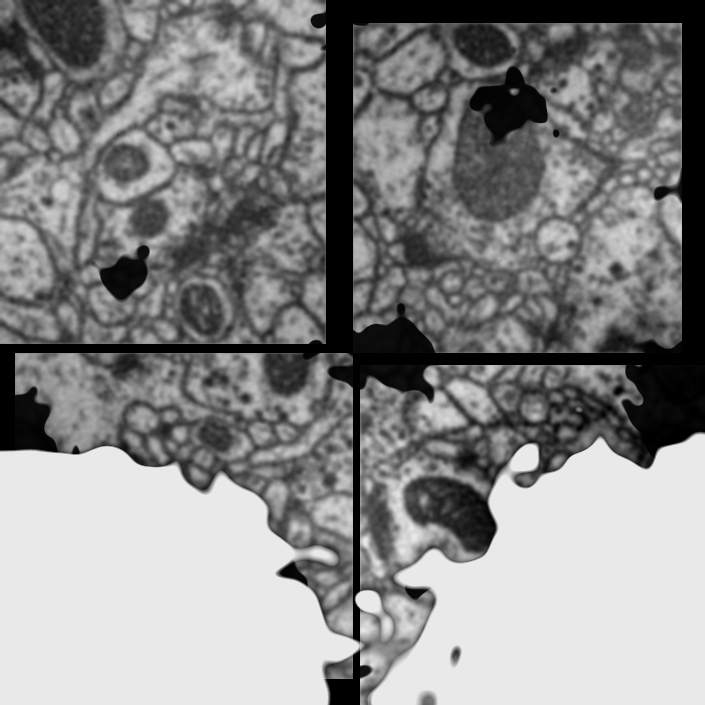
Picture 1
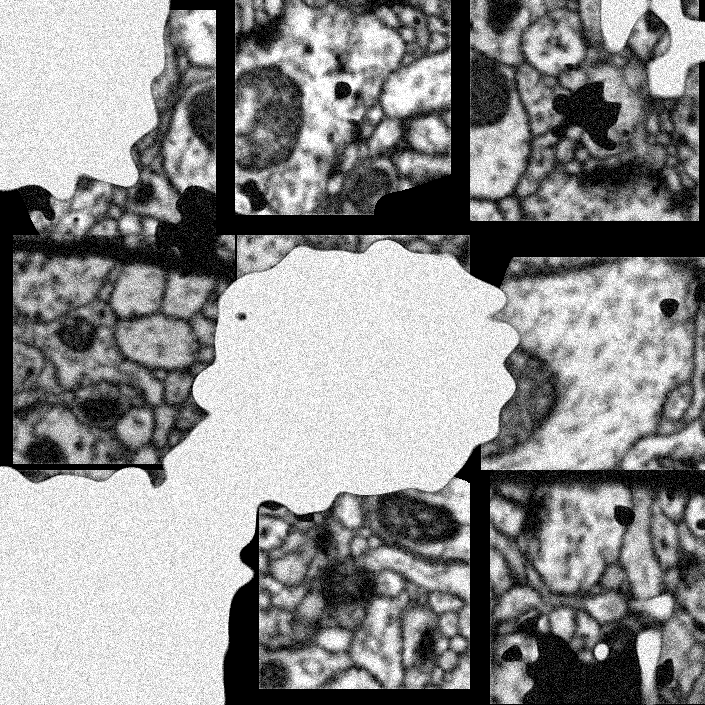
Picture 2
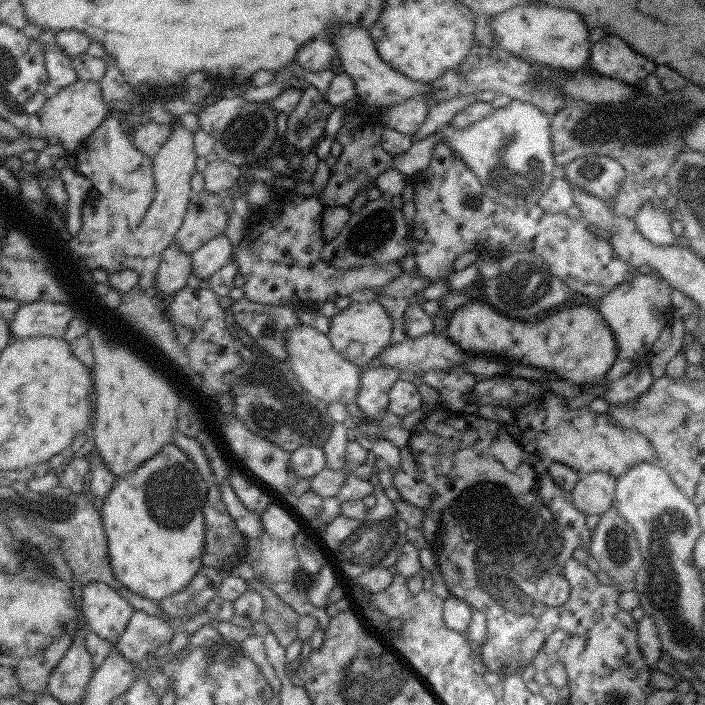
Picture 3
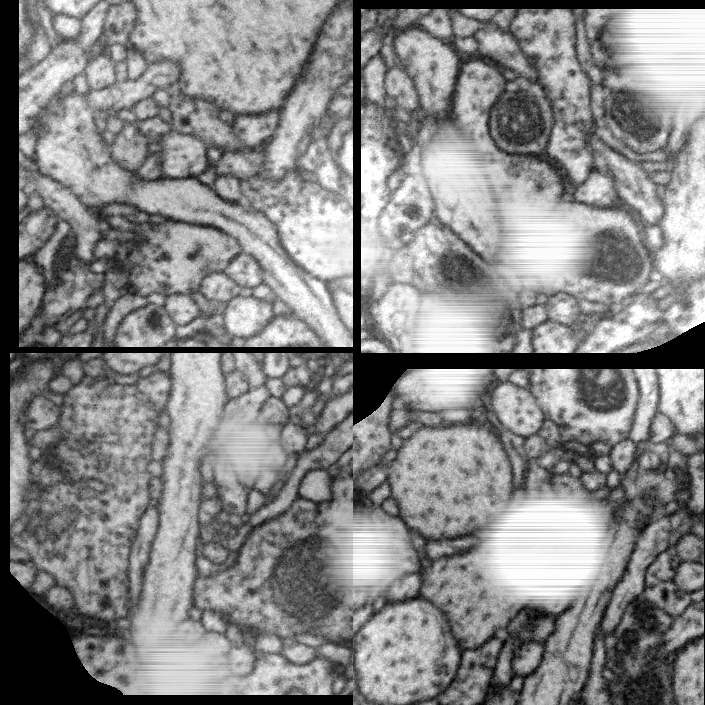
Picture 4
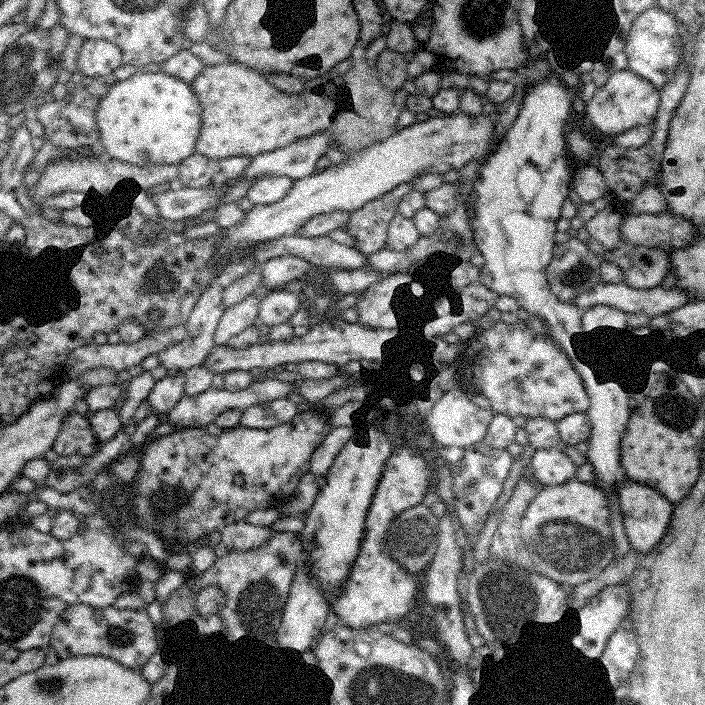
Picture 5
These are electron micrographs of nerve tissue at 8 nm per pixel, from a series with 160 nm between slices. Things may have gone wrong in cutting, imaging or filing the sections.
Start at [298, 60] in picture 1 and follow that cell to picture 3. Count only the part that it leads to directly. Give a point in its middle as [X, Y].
[638, 311]

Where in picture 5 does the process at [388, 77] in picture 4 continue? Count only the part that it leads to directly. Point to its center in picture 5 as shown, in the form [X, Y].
[322, 457]

